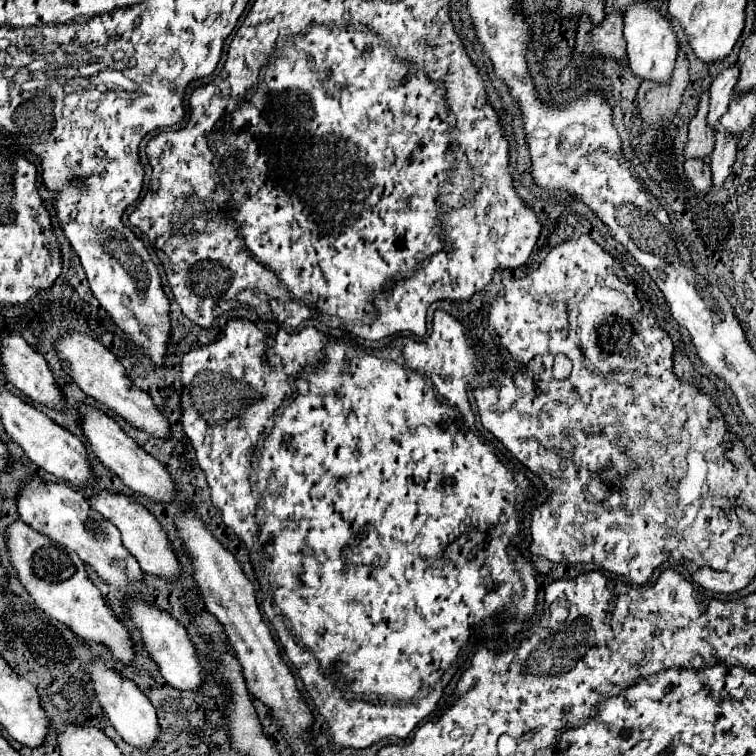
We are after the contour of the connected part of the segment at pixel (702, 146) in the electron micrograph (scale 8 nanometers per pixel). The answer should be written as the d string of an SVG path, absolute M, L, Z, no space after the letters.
M708 89L700 95L700 103L698 103L698 113L696 117L690 121L690 133L688 133L688 143L686 143L686 157L708 157L714 149L714 129L710 129L710 125L706 123L706 115L708 115L708 99L710 93Z

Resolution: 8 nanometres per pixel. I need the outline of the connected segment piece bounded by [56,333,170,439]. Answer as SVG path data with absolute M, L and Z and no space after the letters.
M64 333L56 343L56 353L62 359L64 371L72 377L72 381L86 395L94 397L98 403L112 409L116 415L120 415L124 421L128 421L136 429L146 431L148 435L152 435L156 439L170 439L170 423L158 411L152 397L132 383L124 365L102 343L98 343L96 339L92 339L88 335L82 335L82 333Z

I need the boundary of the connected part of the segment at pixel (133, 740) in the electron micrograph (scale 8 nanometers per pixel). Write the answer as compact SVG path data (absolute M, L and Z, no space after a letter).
M94 659L94 663L90 663L90 675L94 681L96 697L102 705L102 709L106 711L112 727L120 733L120 737L128 745L132 745L140 751L148 751L160 737L160 725L158 725L156 709L148 701L148 697L130 679L124 679L114 669L106 667L106 663L102 659Z

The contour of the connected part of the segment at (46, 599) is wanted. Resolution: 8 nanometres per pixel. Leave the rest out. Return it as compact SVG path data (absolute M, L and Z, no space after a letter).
M20 519L14 521L8 529L8 549L20 583L48 617L64 623L72 629L74 635L82 637L84 641L104 645L114 655L114 659L122 661L124 665L134 665L134 641L124 621L106 605L102 593L88 579L84 563L74 551L30 529Z

